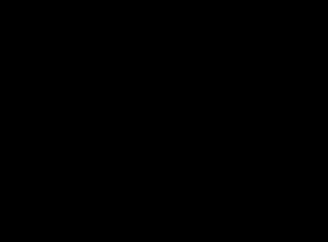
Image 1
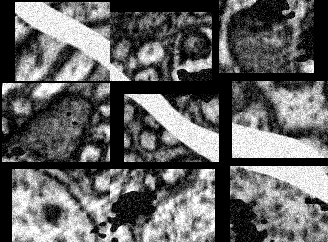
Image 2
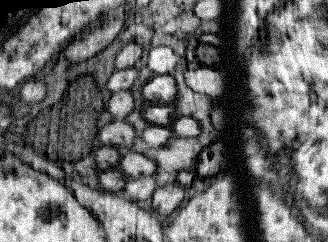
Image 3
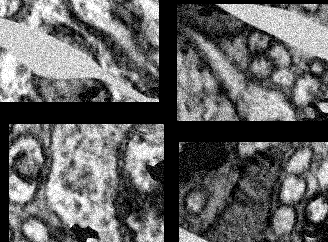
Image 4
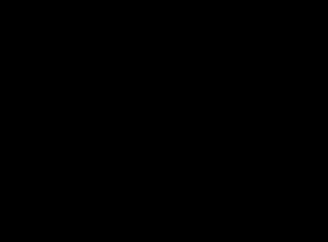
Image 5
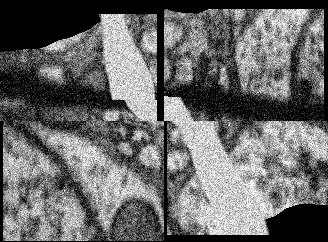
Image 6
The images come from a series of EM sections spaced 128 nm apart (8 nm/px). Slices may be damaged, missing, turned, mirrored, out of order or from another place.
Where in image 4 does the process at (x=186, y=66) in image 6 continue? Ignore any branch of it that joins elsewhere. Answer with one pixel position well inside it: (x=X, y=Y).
(x=327, y=174)

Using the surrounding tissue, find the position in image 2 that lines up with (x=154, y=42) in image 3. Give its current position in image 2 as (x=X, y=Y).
(x=149, y=32)

